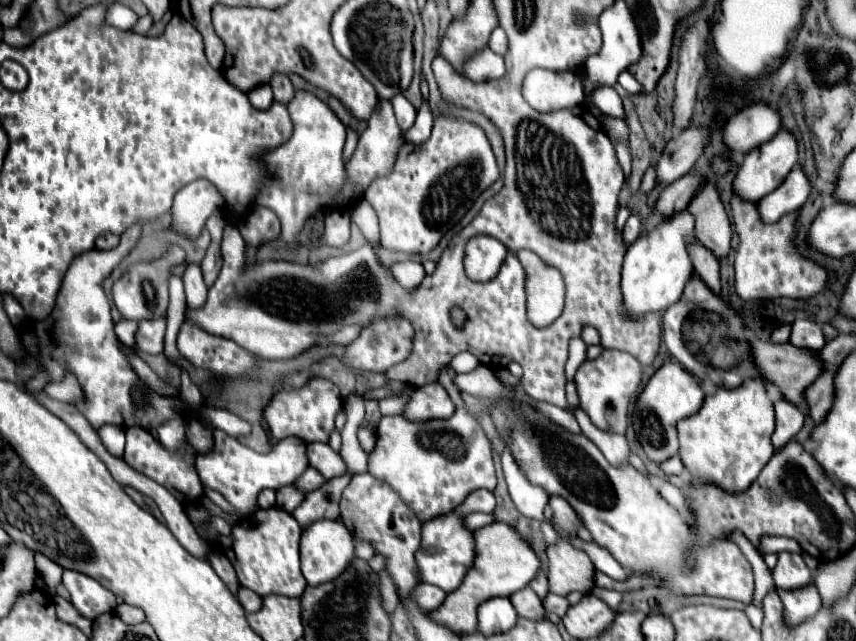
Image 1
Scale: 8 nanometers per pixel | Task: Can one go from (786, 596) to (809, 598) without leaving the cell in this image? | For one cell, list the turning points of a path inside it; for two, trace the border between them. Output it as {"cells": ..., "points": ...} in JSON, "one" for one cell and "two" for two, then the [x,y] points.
{"cells":"one","points":[[798,608]]}

